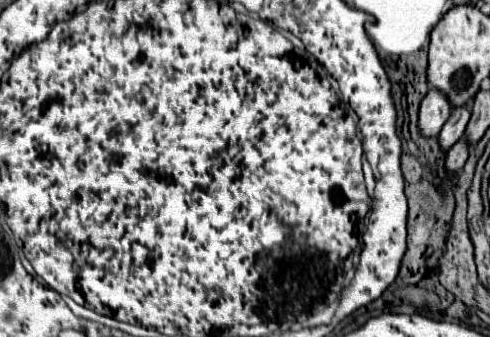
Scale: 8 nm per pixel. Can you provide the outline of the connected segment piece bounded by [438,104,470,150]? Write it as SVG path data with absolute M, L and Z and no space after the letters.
M454 106L450 112L450 118L446 120L446 124L442 126L442 132L438 134L440 146L442 150L448 150L454 142L458 142L458 138L462 138L466 126L470 120L470 106Z

